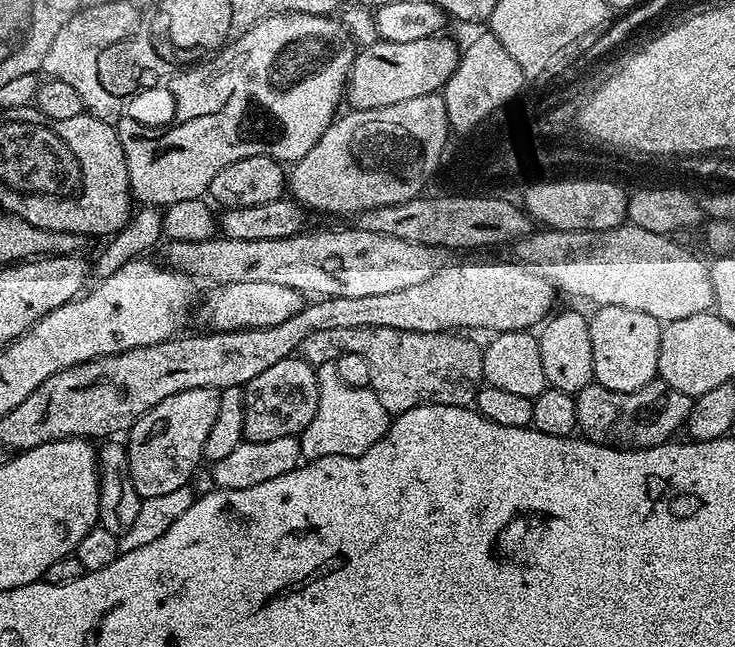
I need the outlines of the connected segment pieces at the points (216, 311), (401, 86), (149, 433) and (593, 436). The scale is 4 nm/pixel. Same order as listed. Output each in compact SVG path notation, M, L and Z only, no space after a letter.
M230 282L211 289L212 293L200 304L200 320L204 328L214 332L237 332L243 328L269 328L278 322L286 322L294 314L304 309L305 293L290 290L290 286L278 286L271 282Z
M441 34L417 38L415 42L386 42L379 39L374 44L363 45L357 51L348 75L347 107L361 112L394 106L394 102L406 102L410 98L422 98L422 94L440 92L454 74L461 56L461 49L446 37Z
M217 389L182 390L182 394L162 398L158 406L132 423L126 433L128 480L141 500L189 487L192 475L201 467L206 434L210 434L219 405Z
M659 378L633 392L606 390L606 386L593 382L575 393L575 398L576 426L583 439L617 450L653 448L669 443L675 437L672 435L687 425L693 401L693 397L674 390L674 386Z

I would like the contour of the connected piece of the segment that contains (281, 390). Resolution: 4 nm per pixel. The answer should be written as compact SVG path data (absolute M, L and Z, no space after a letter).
M295 355L287 356L282 362L274 362L274 366L269 366L267 370L262 370L262 374L258 374L258 378L250 378L250 382L243 385L242 391L244 393L244 440L249 440L250 442L270 442L270 438L286 438L287 436L299 437L300 433L306 430L306 426L310 426L310 418L314 418L314 410L318 408L316 368L309 364L307 360L297 358Z

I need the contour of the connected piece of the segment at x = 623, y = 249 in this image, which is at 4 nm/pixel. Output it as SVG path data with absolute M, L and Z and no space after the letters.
M627 222L619 228L597 232L567 232L557 228L536 230L515 241L514 248L519 263L535 268L561 293L569 292L580 300L589 300L592 306L626 306L626 310L638 310L641 314L650 314L650 318L667 322L711 312L716 303L709 265L703 264L693 249L676 245L668 234L654 234Z

